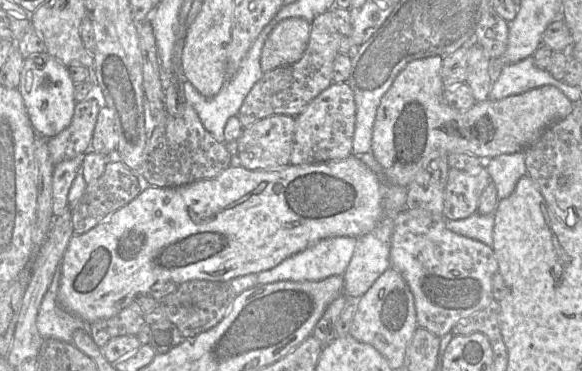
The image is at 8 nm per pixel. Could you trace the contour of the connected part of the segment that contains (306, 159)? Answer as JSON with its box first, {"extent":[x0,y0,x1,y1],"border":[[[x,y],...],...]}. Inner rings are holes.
{"extent":[290,83,355,164],"border":[[[331,83],[296,116],[290,164],[315,164],[341,160],[350,156],[355,114],[354,94],[348,83]]]}

